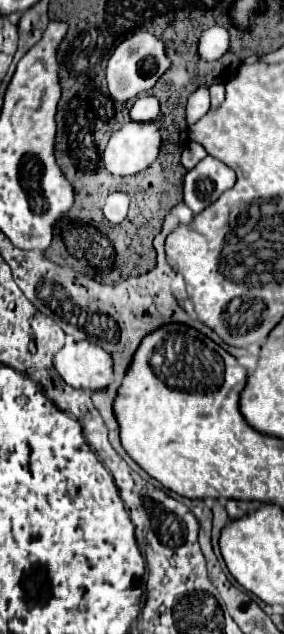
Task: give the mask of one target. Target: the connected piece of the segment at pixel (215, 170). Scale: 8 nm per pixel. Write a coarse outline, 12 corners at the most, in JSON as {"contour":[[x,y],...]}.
{"contour":[[207,156],[185,174],[193,214],[233,188],[235,172]]}

